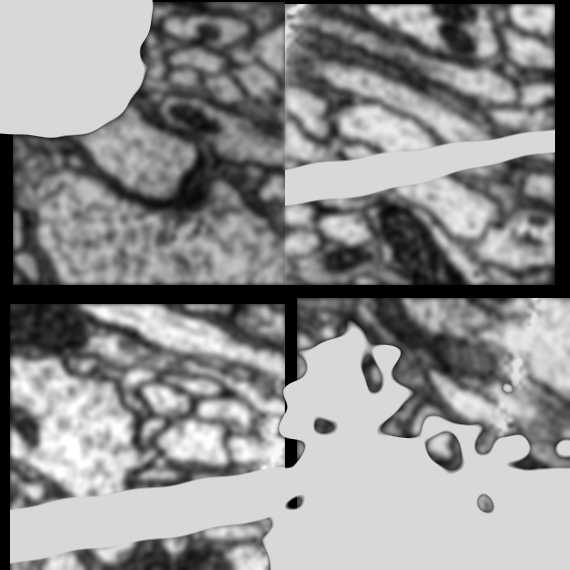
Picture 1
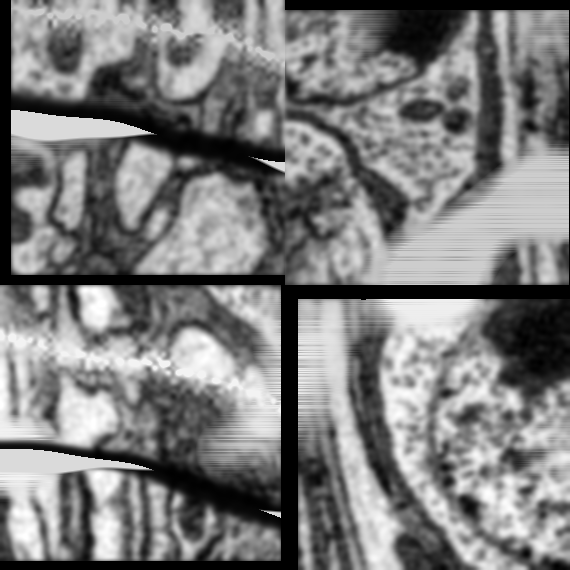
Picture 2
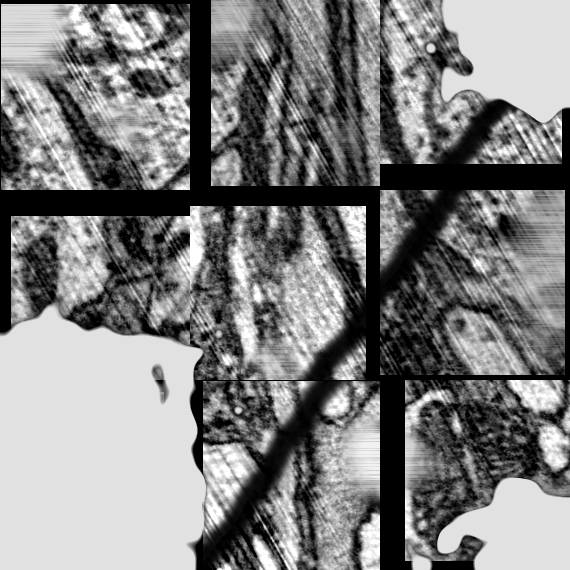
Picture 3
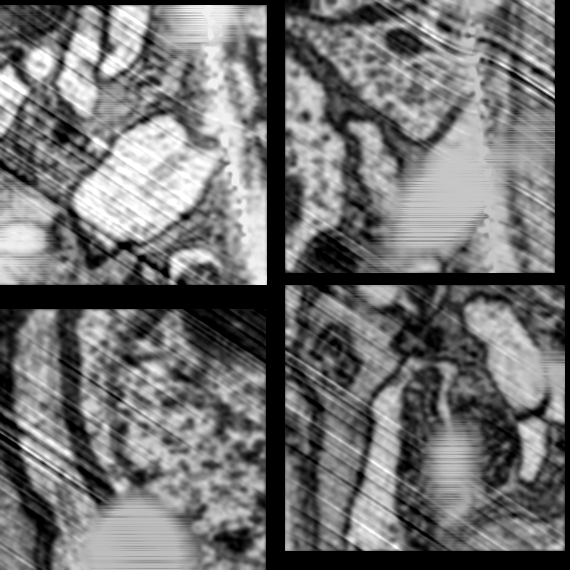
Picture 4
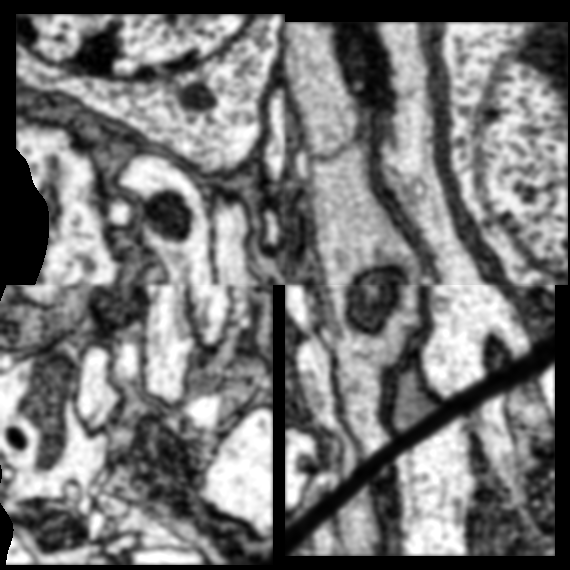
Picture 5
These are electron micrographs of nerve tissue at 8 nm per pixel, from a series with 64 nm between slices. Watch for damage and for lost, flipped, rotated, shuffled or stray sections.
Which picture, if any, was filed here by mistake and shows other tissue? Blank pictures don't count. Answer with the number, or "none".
1

